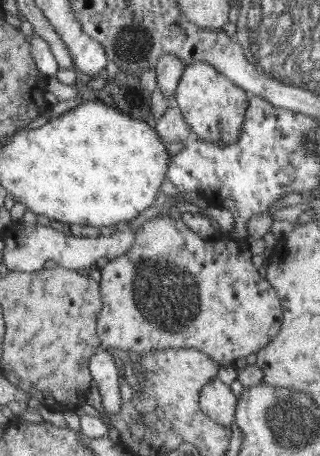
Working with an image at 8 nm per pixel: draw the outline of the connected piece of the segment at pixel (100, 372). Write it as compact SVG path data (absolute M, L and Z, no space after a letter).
M102 346L96 354L91 364L91 372L94 372L94 378L100 384L100 390L104 394L105 408L108 412L118 412L125 410L125 404L122 404L122 386L120 385L120 369L116 364L115 357Z

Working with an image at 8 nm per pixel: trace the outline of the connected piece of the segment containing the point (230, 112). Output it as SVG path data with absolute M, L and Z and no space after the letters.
M208 62L190 64L180 81L176 98L175 105L185 112L186 120L193 127L197 140L225 146L241 142L251 95L226 74L218 72L216 66Z

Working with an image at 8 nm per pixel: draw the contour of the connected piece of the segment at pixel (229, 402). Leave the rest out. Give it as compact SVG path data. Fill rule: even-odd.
M219 375L204 387L201 405L215 422L226 427L226 429L230 429L234 421L237 421L238 396L234 394L231 385L220 380Z

